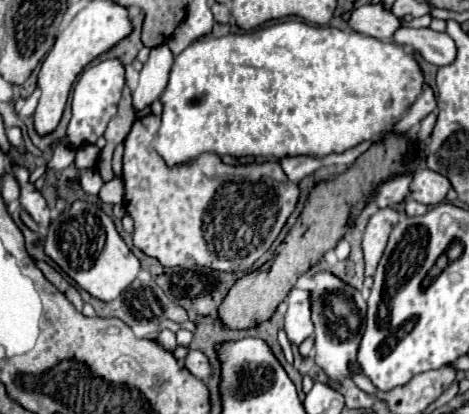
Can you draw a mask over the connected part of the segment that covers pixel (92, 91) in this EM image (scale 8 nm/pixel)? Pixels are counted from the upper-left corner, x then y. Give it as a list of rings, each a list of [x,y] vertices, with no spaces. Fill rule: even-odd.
[[[109,58],[83,70],[73,90],[73,100],[71,100],[73,116],[67,128],[67,140],[73,148],[95,144],[95,140],[105,132],[111,116],[117,112],[123,86],[125,86],[125,66],[121,64],[119,58]]]

